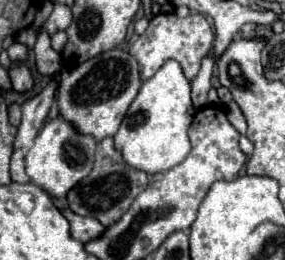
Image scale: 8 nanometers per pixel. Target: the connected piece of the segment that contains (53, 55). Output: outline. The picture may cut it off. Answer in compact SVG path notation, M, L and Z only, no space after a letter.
M43 26L37 34L37 44L35 44L33 52L35 52L39 74L55 74L55 72L61 70L61 56L51 48L49 34Z

